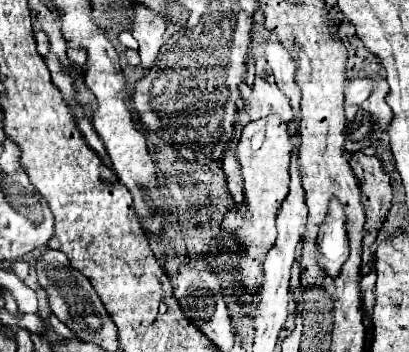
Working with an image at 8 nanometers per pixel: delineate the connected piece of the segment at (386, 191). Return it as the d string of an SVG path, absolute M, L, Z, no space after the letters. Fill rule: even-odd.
M356 152L356 158L350 160L350 166L354 170L360 182L360 190L366 208L366 238L362 242L362 274L368 274L372 268L374 254L370 246L374 244L378 232L382 230L382 224L390 212L392 206L392 186L390 176L384 172L380 162L376 158L366 156L364 152Z

